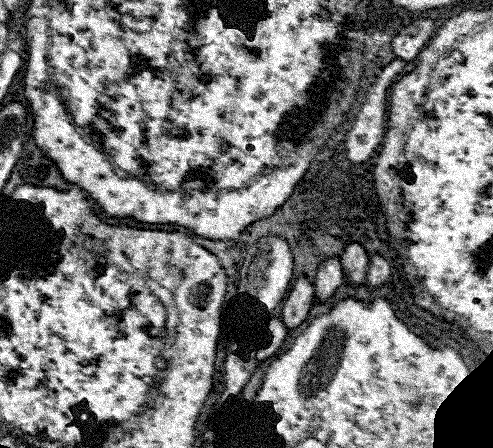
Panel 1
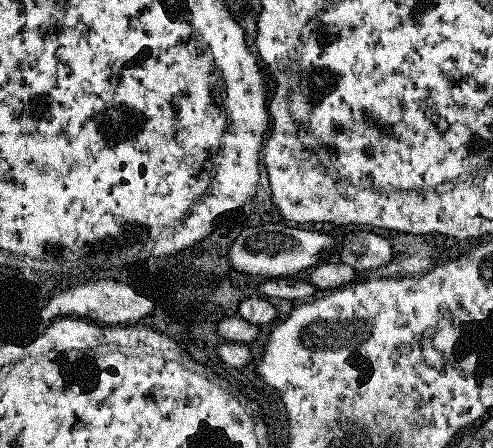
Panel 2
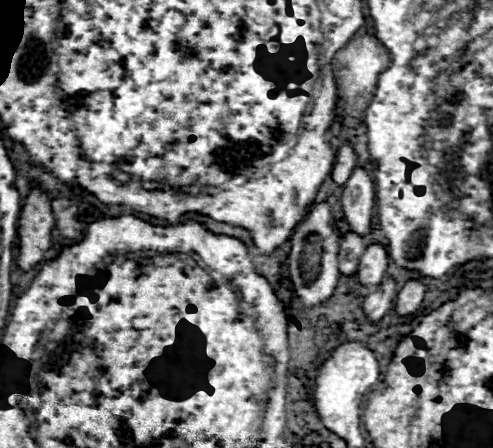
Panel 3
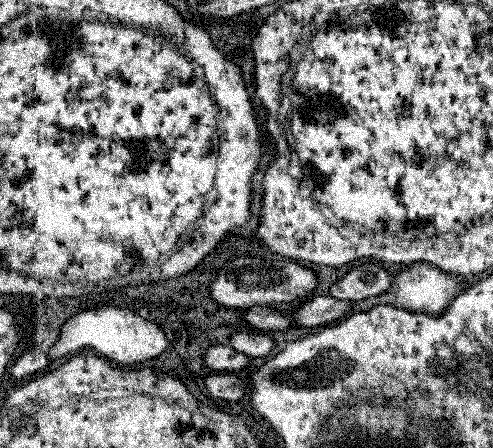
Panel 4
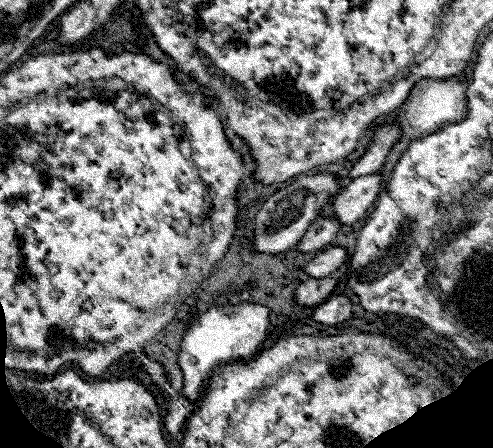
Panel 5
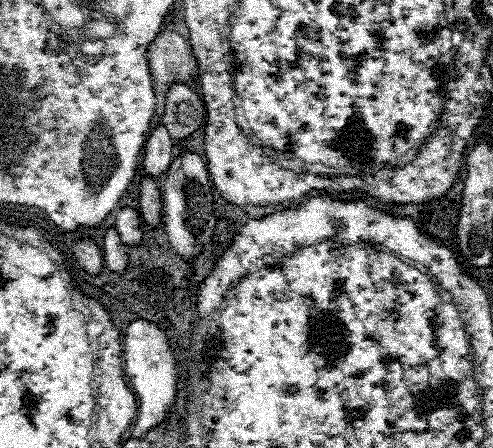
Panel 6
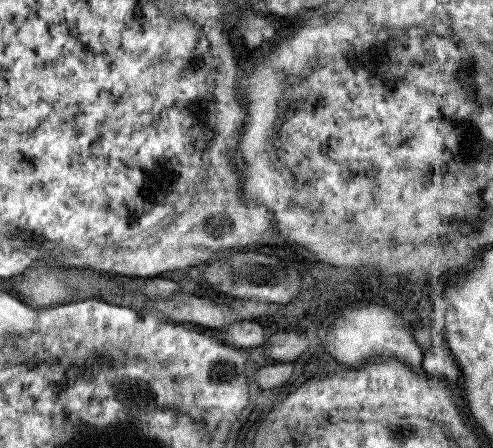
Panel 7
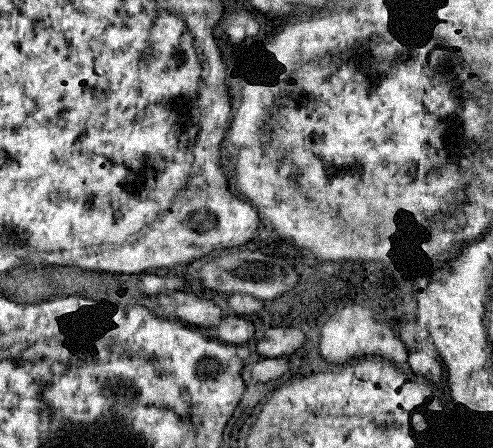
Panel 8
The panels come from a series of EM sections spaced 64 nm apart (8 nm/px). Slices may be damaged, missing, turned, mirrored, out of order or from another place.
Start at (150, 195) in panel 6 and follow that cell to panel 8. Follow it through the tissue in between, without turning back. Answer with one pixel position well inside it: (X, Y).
(241, 304)

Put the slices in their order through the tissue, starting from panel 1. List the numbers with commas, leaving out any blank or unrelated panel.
1, 2, 6, 4, 5, 3, 7, 8

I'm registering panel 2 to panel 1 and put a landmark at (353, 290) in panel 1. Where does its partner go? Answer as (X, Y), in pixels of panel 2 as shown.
(272, 338)

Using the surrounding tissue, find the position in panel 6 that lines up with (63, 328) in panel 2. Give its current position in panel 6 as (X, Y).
(125, 412)

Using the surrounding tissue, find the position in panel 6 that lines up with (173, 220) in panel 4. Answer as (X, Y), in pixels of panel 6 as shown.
(259, 303)

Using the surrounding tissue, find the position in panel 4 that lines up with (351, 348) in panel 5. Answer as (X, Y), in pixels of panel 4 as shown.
(207, 425)

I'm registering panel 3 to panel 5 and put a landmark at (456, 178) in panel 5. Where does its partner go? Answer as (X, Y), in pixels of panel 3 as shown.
(423, 111)

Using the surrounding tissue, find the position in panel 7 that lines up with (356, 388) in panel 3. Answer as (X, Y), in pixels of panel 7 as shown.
(364, 342)

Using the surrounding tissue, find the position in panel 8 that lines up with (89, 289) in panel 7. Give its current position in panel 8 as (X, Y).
(73, 285)

